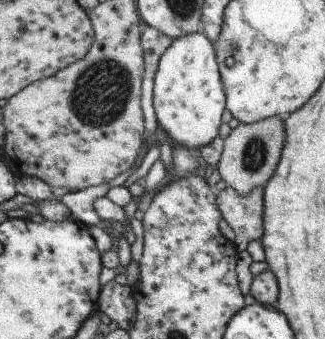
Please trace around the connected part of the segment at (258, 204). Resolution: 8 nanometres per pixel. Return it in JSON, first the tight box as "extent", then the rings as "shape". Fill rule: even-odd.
{"extent":[215,186,263,251],"shape":[[[230,186],[215,192],[215,203],[234,239],[237,251],[244,251],[246,244],[261,239],[263,234],[262,187],[256,186],[246,195],[238,195]]]}

